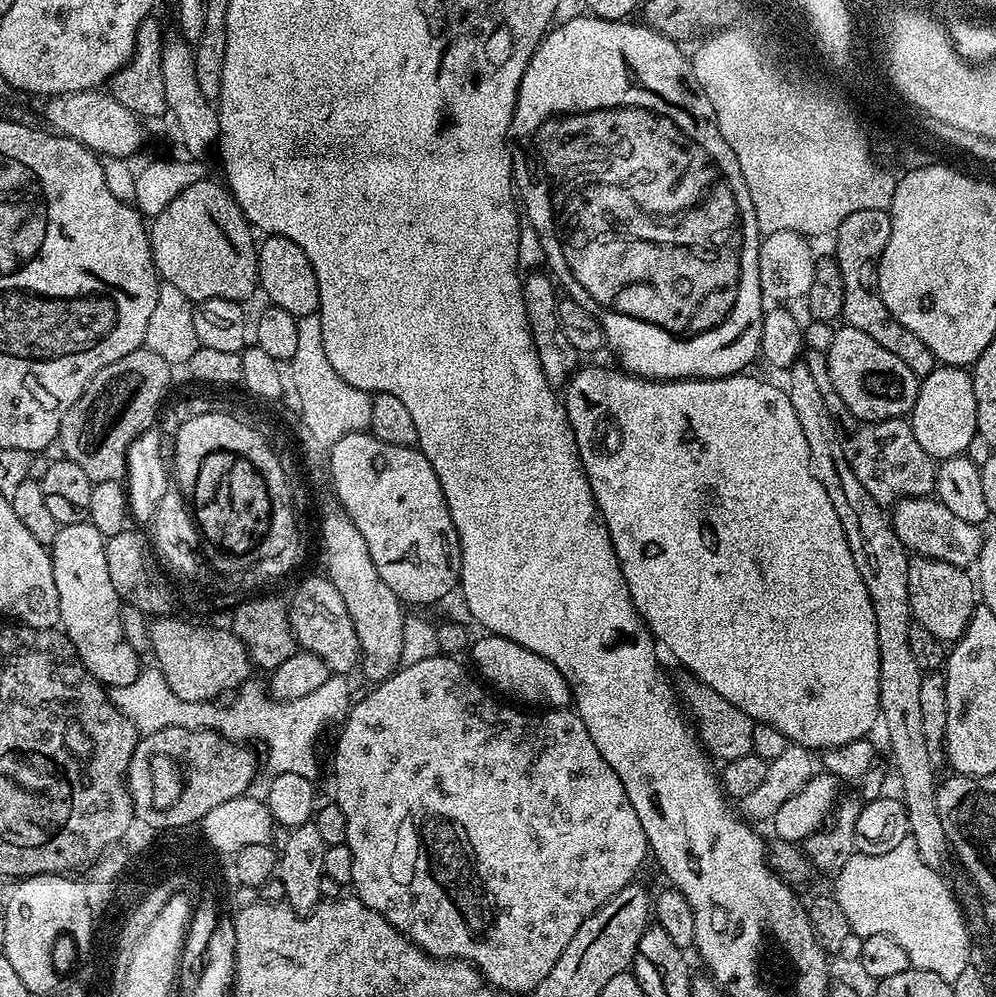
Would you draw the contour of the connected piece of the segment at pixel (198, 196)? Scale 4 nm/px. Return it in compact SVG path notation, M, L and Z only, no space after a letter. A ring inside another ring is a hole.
M205 178L182 190L150 224L152 260L159 279L178 286L194 302L226 298L248 302L258 292L258 240L231 191L219 179ZM220 224L228 224L228 236Z

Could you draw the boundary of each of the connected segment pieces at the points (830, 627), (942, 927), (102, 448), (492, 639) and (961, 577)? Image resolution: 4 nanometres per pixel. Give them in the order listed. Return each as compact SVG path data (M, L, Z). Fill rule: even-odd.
M577 367L562 392L564 408L568 412L568 421L574 430L574 438L578 446L578 454L582 458L582 466L588 475L590 490L594 494L596 504L600 507L600 515L604 517L604 525L612 539L618 562L622 566L622 574L626 578L626 586L630 590L630 598L644 619L649 632L664 648L697 680L701 680L710 690L722 694L726 702L738 706L757 724L774 726L774 730L782 730L789 742L800 744L809 750L825 750L842 747L843 744L863 740L869 735L872 727L877 727L880 714L880 655L878 654L878 622L874 622L874 606L870 606L870 594L866 594L866 586L862 582L862 574L858 574L858 566L854 566L854 554L850 554L850 546L846 542L846 534L842 530L842 522L838 522L838 514L830 503L830 494L822 490L822 482L814 478L810 467L810 450L806 447L806 434L802 434L802 425L794 415L794 406L790 406L790 398L783 387L775 388L764 380L749 374L737 374L718 378L717 380L643 380L641 376L631 375L623 370L612 368Z
M911 838L898 842L886 854L853 854L834 876L836 901L855 933L842 941L839 959L855 965L865 937L888 935L908 952L911 967L930 970L930 974L938 974L943 980L956 980L973 963L972 940L960 906L940 875L922 862L922 854L918 854L918 846Z
M143 346L98 370L78 402L74 402L62 418L58 437L58 448L64 451L61 453L82 466L86 478L90 478L93 484L123 481L128 474L130 446L157 423L172 372L173 365Z
M491 634L481 635L471 643L470 655L478 668L477 673L487 682L494 684L500 691L526 702L529 707L542 710L562 710L572 702L569 684L552 662L541 655L510 642L509 639Z
M914 556L908 561L907 578L915 623L922 625L945 644L956 642L966 630L978 600L971 573L952 563Z

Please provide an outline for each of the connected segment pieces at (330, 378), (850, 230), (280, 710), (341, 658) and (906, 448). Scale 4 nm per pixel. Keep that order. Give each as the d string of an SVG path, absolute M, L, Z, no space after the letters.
M319 315L302 316L297 319L298 350L290 362L290 388L296 391L296 400L300 403L300 416L304 419L304 428L320 444L331 446L337 444L346 434L368 432L370 429L370 406L372 396L350 386L330 366L324 353L322 330Z
M854 210L850 218L846 218L838 225L834 233L836 239L836 253L834 259L838 270L842 274L844 287L844 310L842 320L845 325L854 330L862 330L862 334L870 334L878 346L886 346L894 358L906 362L910 370L914 370L917 378L931 374L938 366L935 354L917 338L902 322L898 322L886 310L886 302L882 302L878 286L878 270L880 259L886 250L886 242L890 242L890 226L892 217L885 210Z
M148 666L139 672L134 682L118 686L110 692L114 706L118 706L118 710L122 710L126 718L130 718L137 733L147 734L170 726L182 726L210 728L237 742L264 740L265 746L268 747L268 764L273 773L302 774L302 778L311 781L315 781L320 772L320 760L316 757L316 743L319 742L320 735L331 724L339 725L348 715L350 707L350 699L348 700L343 686L336 678L330 678L325 684L318 686L314 694L282 701L271 699L263 683L248 682L231 697L233 700L225 708L216 708L220 706L210 700L186 702L178 698L178 694L170 690L167 682L162 682L162 688L156 688L156 684L150 682L142 684L146 674L154 674L154 678L158 680L163 678L159 668Z
M319 575L302 581L296 588L296 597L290 600L288 617L292 623L292 633L296 635L297 645L303 651L318 654L318 658L322 658L333 673L348 672L355 664L357 667L362 660L360 643L354 634L354 622L350 622L350 614L346 614L346 602L342 602L342 594L338 594L338 590L334 590L334 586L328 580L327 575Z
M808 352L806 359L810 374L814 374L814 382L818 382L818 390L822 390L822 398L826 398L826 410L836 417L837 425L842 429L846 458L854 474L858 474L858 482L862 482L868 493L881 502L899 502L910 496L931 497L936 487L936 464L926 454L926 450L918 446L918 438L914 438L911 423L904 418L875 422L858 419L848 412L848 407L842 398L838 398L830 382L827 355L823 352Z

